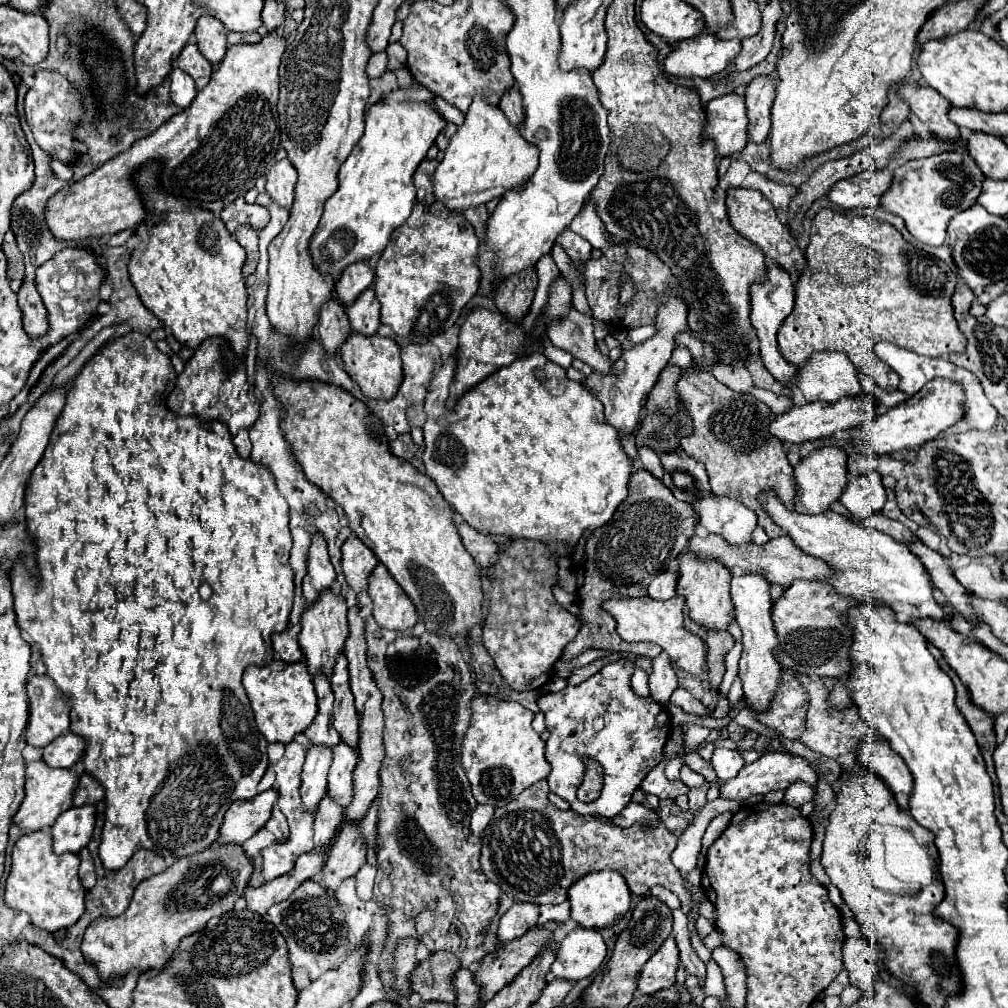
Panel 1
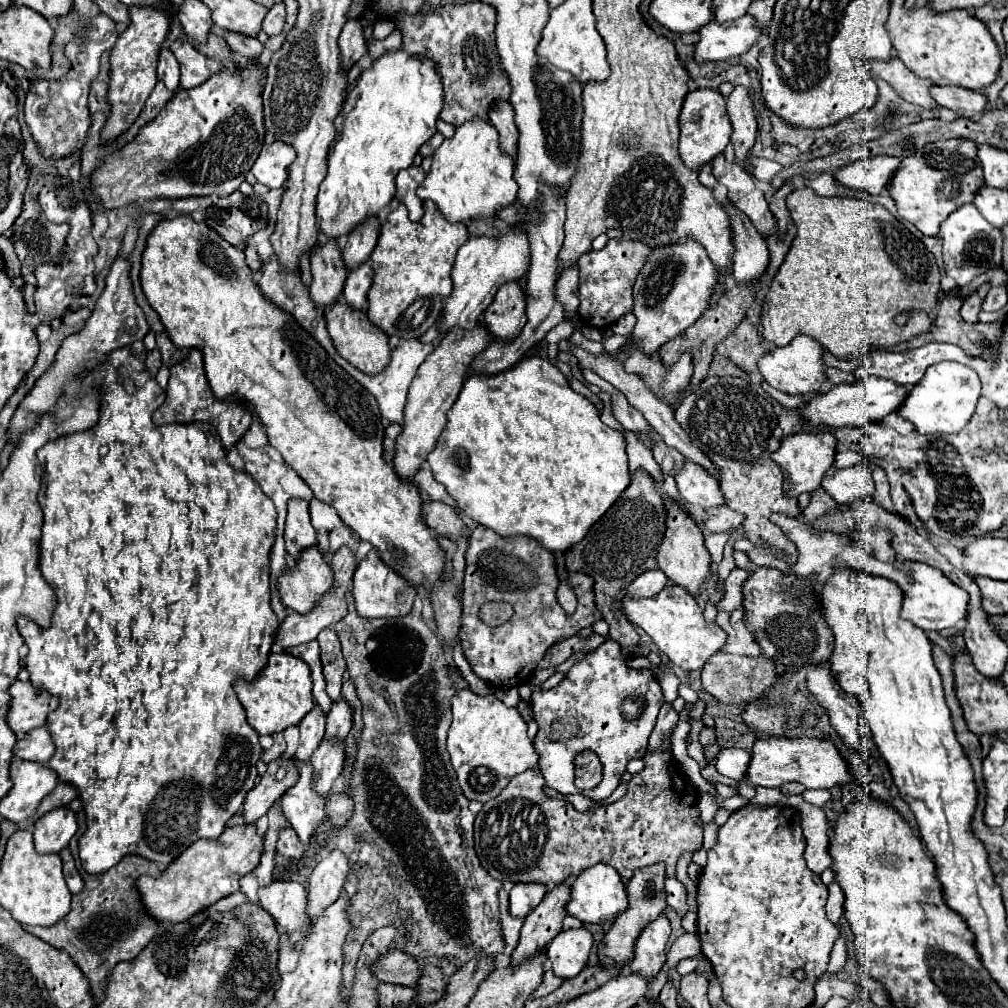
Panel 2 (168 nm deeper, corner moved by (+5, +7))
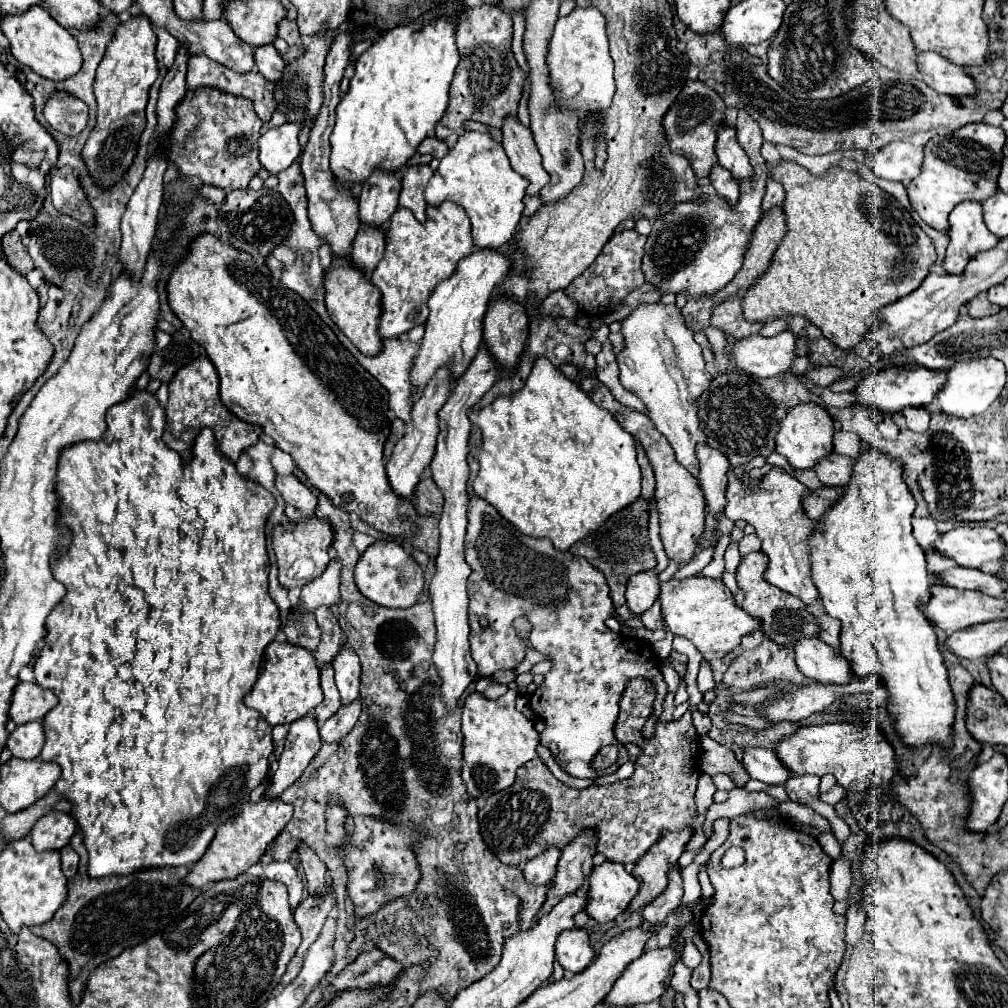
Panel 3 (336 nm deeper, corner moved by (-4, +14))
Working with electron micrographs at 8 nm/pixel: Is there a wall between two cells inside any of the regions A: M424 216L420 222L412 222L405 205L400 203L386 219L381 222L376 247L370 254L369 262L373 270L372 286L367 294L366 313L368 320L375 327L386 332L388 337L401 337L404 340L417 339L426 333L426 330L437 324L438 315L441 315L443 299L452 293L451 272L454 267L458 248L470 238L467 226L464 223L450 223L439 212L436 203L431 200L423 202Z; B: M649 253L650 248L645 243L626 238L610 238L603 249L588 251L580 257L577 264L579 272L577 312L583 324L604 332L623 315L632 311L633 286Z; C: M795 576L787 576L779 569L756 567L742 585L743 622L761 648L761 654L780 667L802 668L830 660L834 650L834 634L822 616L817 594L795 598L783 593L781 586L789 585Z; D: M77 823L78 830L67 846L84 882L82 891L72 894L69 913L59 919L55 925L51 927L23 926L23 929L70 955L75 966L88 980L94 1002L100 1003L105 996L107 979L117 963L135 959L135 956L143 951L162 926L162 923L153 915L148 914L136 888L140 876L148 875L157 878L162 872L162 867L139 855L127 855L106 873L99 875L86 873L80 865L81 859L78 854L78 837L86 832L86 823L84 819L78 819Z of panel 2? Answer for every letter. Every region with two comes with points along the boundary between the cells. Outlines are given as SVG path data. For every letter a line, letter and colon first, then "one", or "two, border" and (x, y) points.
A: one
B: one
C: one
D: one

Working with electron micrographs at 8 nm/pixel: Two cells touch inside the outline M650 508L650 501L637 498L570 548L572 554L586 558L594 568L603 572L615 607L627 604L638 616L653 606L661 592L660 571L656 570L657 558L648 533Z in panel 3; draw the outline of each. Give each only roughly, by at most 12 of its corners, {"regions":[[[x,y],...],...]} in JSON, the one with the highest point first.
{"regions":[[[650,501],[626,505],[570,548],[603,572],[615,607],[657,567]],[[660,571],[630,576],[625,599],[632,613],[643,614],[661,592]]]}

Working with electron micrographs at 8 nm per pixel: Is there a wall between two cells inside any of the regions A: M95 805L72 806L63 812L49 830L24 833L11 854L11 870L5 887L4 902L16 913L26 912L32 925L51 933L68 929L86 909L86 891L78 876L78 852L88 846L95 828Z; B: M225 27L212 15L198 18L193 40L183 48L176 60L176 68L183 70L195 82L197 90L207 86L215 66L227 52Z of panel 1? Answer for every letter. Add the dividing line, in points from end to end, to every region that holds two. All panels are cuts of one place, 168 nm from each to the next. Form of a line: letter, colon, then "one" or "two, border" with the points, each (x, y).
A: two, border (49, 830), (51, 834), (51, 849), (55, 853), (73, 852), (77, 854)
B: two, border (193, 40), (200, 53), (214, 66)

